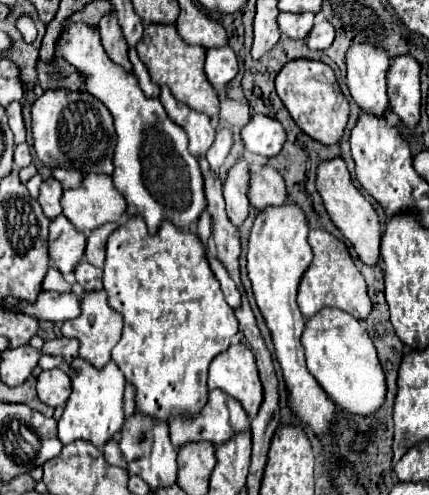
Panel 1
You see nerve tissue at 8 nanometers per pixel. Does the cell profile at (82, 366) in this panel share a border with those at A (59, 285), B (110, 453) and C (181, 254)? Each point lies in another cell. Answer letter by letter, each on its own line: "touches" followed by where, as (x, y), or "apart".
A: apart
B: touches (107, 440)
C: touches (119, 369)

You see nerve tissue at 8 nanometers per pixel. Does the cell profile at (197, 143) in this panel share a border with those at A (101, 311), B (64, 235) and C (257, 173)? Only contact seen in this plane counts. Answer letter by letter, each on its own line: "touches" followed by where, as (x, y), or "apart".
A: apart
B: apart
C: apart

